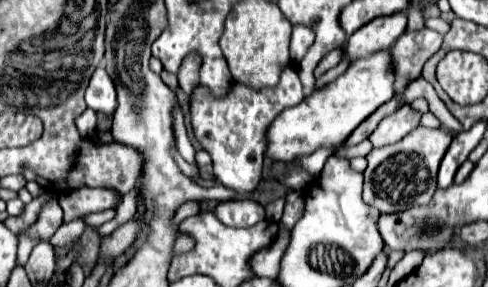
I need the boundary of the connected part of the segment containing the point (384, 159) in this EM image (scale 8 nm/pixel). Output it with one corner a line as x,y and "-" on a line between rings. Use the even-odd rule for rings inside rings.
418,125
412,133
408,133
404,139
400,139
396,145
386,145
384,149
372,149
366,159
368,159
368,167
364,171
364,195
362,199
376,207
380,213
400,213
404,209
410,207
418,207
418,205
428,205
434,191
436,191
436,171
438,165
450,145
452,133
448,133
446,129
426,129
422,125

